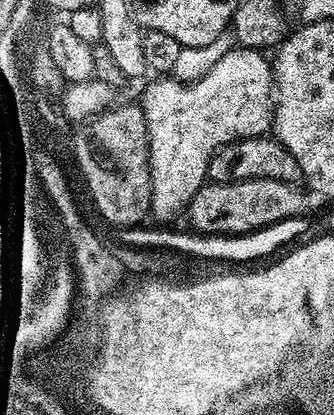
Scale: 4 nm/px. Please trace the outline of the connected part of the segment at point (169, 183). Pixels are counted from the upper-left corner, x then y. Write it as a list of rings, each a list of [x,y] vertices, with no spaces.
[[[234,46],[226,54],[222,54],[222,58],[218,58],[218,62],[214,62],[214,66],[210,66],[210,70],[206,70],[206,74],[202,74],[202,78],[191,82],[185,82],[175,78],[156,78],[152,85],[144,92],[144,100],[142,99],[142,107],[144,117],[148,119],[148,150],[152,157],[152,192],[151,206],[149,213],[160,220],[168,220],[171,216],[176,216],[187,209],[188,204],[194,198],[194,194],[198,194],[198,190],[204,187],[210,176],[212,168],[212,158],[216,155],[219,148],[226,144],[232,144],[235,140],[249,140],[255,136],[262,136],[272,131],[272,113],[274,111],[274,85],[272,82],[272,66],[269,57],[263,51],[255,48],[241,48]]]

